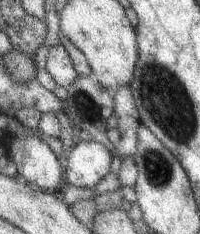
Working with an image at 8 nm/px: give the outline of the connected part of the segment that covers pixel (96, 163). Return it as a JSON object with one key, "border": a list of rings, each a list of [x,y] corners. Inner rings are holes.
{"border":[[[78,139],[64,160],[63,176],[71,185],[92,188],[110,172],[113,156],[101,142]]]}

